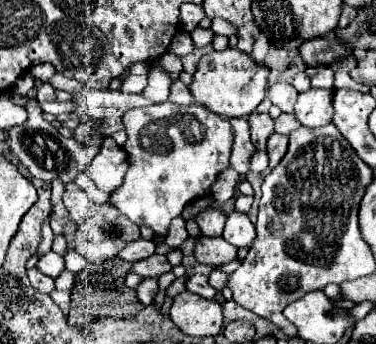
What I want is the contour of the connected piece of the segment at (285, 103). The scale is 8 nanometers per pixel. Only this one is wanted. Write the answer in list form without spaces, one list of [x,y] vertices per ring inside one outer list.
[[[278,82],[268,88],[268,98],[274,106],[278,106],[282,112],[294,112],[294,104],[298,98],[298,92],[288,82]]]

